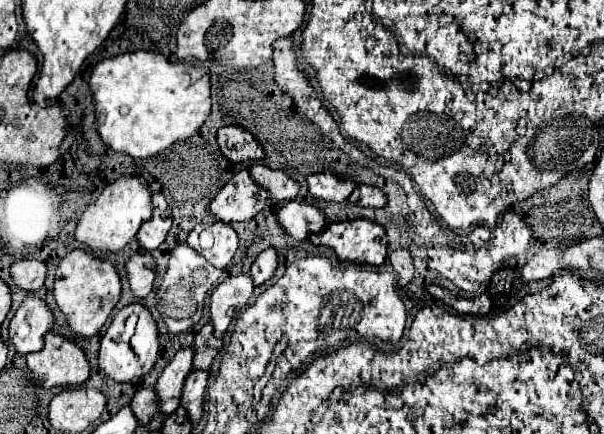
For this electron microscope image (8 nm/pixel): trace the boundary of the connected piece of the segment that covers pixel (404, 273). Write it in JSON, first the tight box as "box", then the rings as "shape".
{"box":[389,249,415,287],"shape":[[[397,249],[397,251],[391,251],[389,253],[389,261],[393,265],[393,269],[397,271],[399,279],[399,287],[407,285],[411,279],[413,279],[413,273],[415,273],[415,267],[413,267],[413,259],[411,259],[411,253],[405,251],[405,249]]]}

